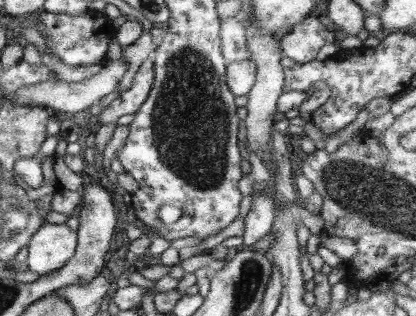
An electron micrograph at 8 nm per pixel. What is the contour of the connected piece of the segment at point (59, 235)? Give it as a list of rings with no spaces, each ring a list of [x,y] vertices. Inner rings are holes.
[[[47,222],[47,225],[39,228],[38,233],[31,237],[31,243],[27,245],[28,258],[25,263],[29,273],[46,275],[63,268],[75,255],[77,234],[65,223]]]

